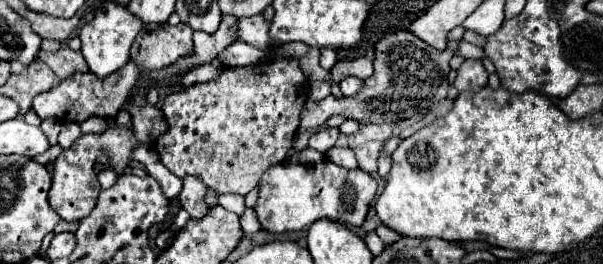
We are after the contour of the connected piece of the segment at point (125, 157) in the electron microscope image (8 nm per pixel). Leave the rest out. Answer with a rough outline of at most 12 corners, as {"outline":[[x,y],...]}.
{"outline":[[134,127],[80,135],[56,161],[48,201],[66,221],[96,205],[96,159],[124,171]]}

